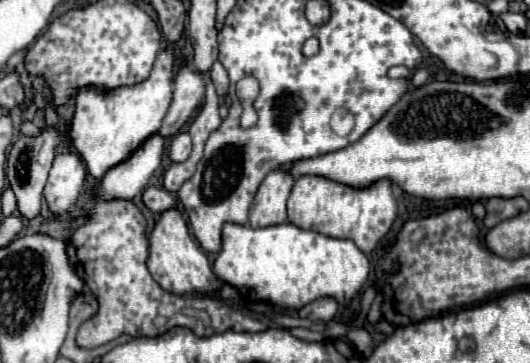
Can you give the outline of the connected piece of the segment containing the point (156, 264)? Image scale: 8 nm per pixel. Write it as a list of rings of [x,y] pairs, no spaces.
[[[170,208],[166,212],[160,214],[160,218],[156,220],[152,232],[150,232],[150,254],[148,254],[148,270],[152,274],[152,278],[168,292],[174,292],[174,294],[190,294],[194,290],[198,292],[214,292],[220,288],[220,280],[218,276],[212,272],[212,266],[210,266],[210,260],[208,260],[208,254],[200,248],[200,244],[188,234],[188,226],[182,218],[182,214],[176,210],[176,208]]]

